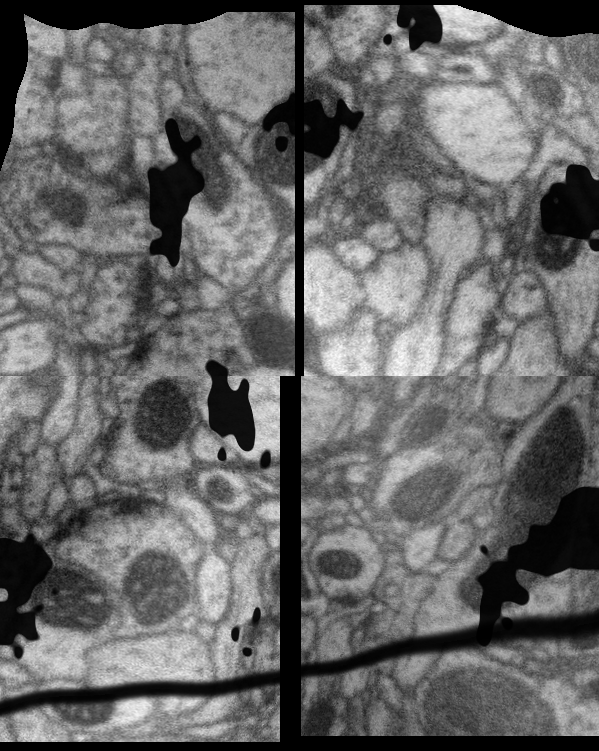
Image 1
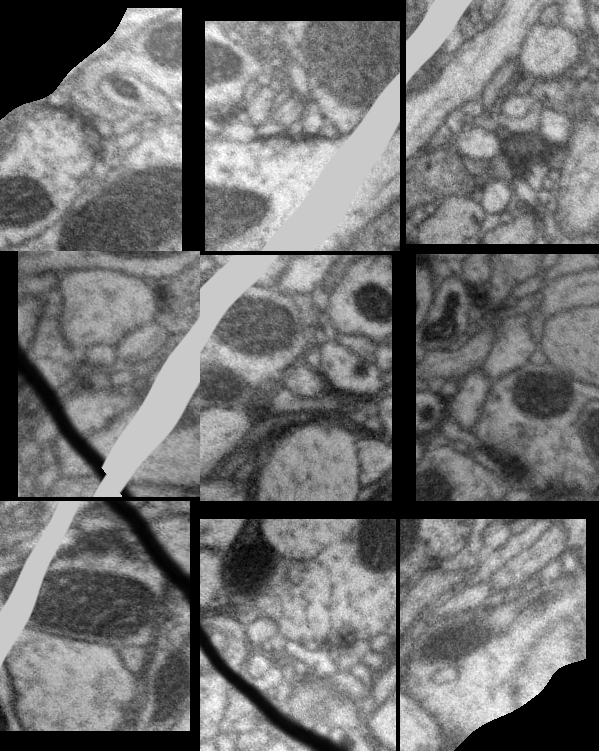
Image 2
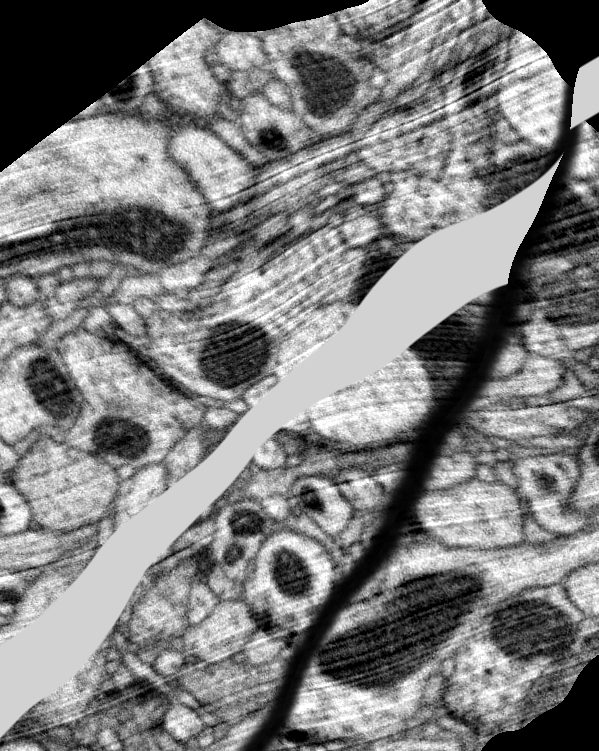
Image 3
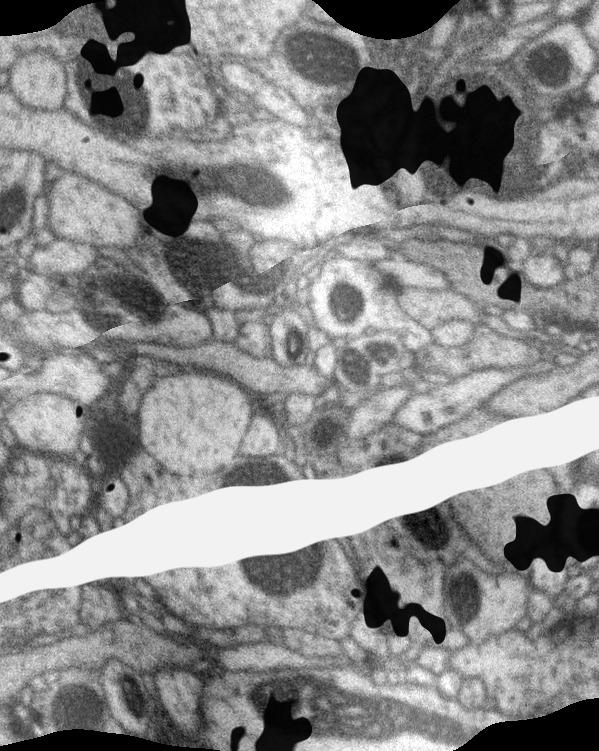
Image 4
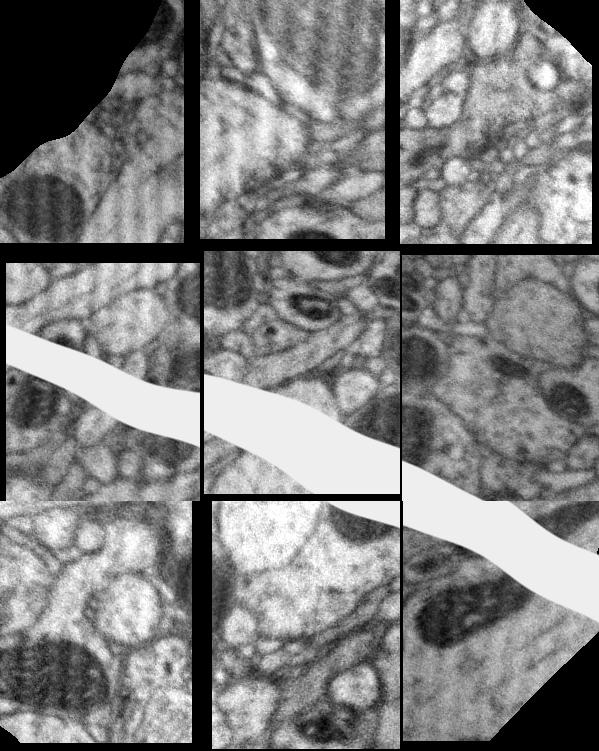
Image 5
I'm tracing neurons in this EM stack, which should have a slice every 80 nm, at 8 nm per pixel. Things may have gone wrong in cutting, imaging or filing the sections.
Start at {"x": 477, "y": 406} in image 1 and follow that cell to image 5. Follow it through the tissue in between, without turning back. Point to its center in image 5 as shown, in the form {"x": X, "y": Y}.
{"x": 93, "y": 423}

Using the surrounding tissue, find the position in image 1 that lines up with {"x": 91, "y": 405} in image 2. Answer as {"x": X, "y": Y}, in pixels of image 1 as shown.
{"x": 472, "y": 316}

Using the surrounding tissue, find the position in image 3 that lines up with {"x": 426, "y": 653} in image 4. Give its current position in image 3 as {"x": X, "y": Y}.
{"x": 61, "y": 314}

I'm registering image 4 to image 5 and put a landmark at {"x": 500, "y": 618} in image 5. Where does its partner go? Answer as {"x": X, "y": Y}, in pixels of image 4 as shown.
{"x": 350, "y": 736}

